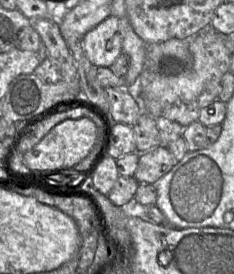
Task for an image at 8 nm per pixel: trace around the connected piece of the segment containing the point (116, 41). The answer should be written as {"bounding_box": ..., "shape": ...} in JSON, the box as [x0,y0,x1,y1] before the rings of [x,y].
{"bounding_box":[82,16,123,67],"shape":[[[109,16],[82,38],[83,50],[97,67],[110,67],[123,53],[120,19]]]}

